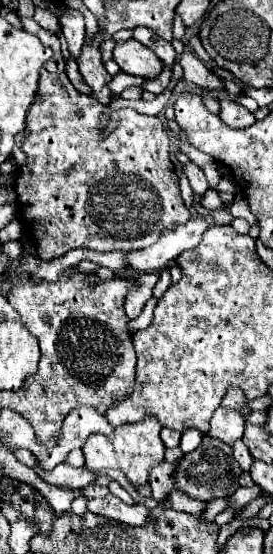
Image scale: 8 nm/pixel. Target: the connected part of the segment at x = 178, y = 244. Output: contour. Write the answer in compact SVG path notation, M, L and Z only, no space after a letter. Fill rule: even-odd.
M211 216L191 217L187 225L177 227L173 231L163 231L155 245L141 251L131 251L127 257L129 267L141 273L161 271L171 259L179 257L189 247L200 243L203 233L214 225Z

